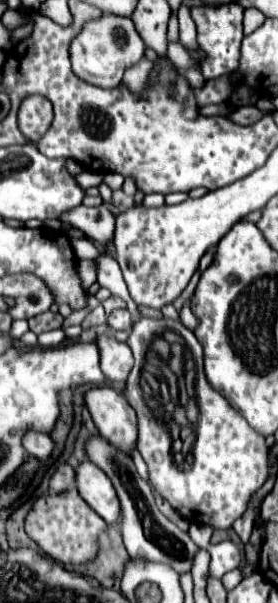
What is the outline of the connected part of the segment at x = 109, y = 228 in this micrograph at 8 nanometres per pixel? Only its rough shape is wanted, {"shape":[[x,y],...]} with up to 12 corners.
{"shape":[[79,205],[61,221],[101,243],[115,259],[115,215]]}

